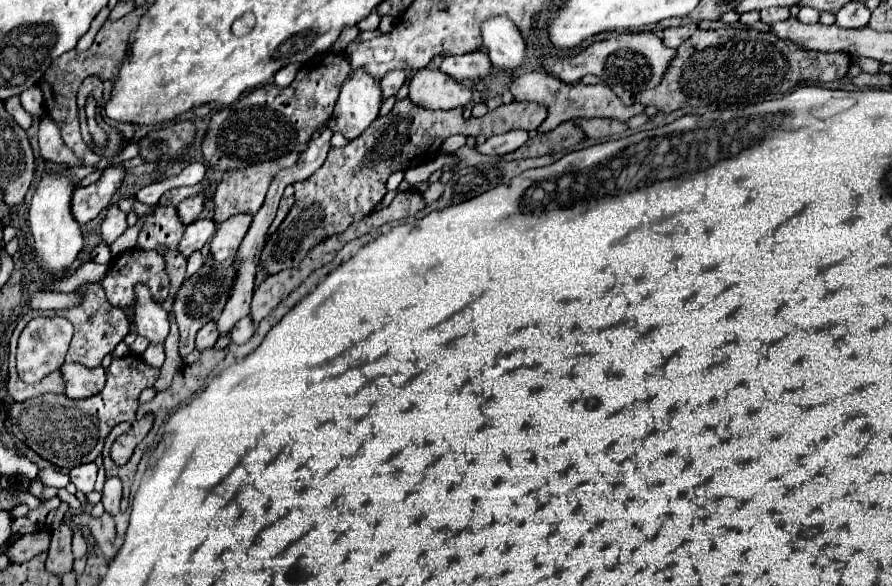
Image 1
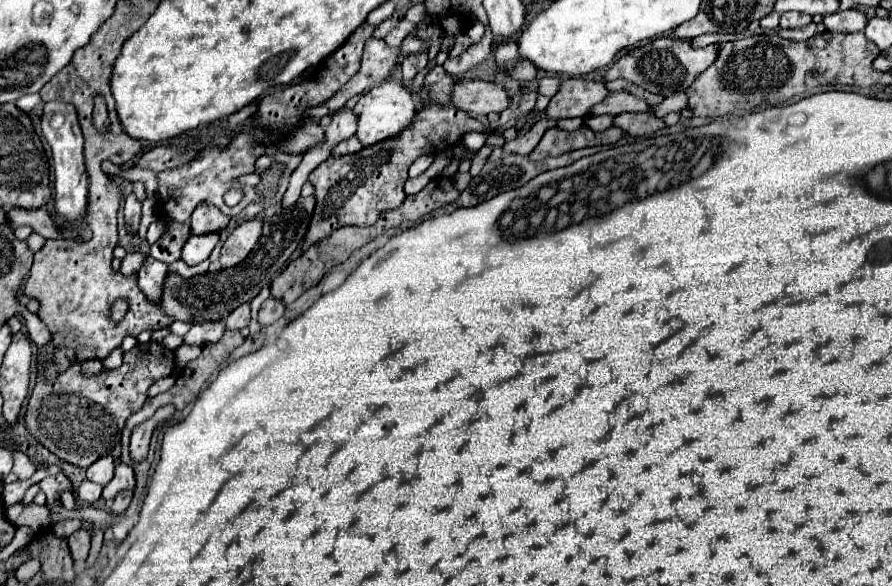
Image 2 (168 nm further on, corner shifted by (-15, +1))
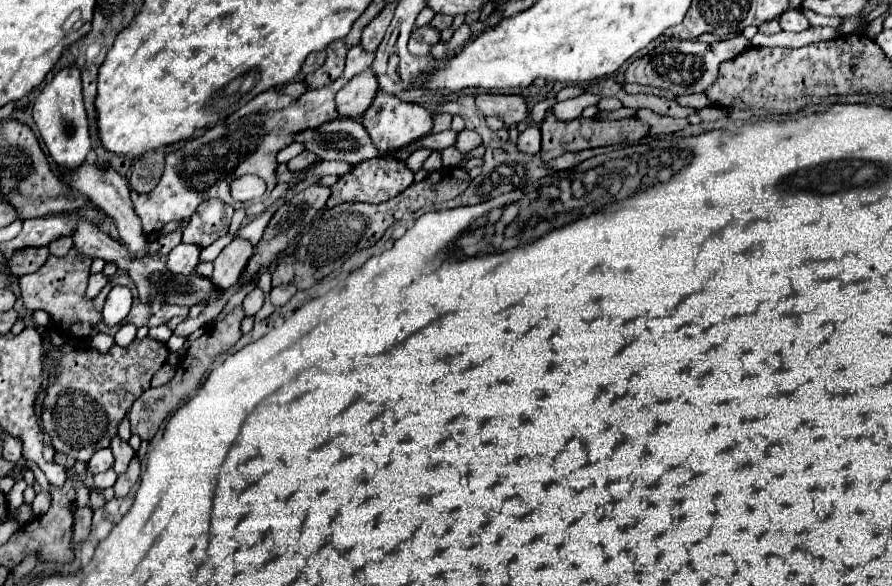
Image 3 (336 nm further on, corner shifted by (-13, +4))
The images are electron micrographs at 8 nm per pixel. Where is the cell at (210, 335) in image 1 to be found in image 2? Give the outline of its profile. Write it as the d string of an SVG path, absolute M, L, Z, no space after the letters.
M249 303L239 305L239 307L225 319L227 329L237 329L237 331L243 329L243 327L247 327L249 321L251 321L251 305L249 305Z

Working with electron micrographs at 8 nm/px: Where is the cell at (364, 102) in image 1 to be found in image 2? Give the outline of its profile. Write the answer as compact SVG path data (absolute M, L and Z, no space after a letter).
M381 83L377 87L373 87L367 95L363 95L357 105L353 107L353 111L359 117L359 129L357 129L357 137L361 139L361 143L365 147L375 145L379 141L385 141L387 137L395 137L399 135L403 129L409 129L413 125L413 117L415 117L415 103L411 93L399 85L399 83Z

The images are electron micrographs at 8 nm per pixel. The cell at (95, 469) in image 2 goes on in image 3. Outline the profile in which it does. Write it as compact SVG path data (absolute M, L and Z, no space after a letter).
M103 448L99 452L93 454L93 458L89 460L87 468L91 474L99 474L99 472L107 472L113 466L113 454L111 448Z

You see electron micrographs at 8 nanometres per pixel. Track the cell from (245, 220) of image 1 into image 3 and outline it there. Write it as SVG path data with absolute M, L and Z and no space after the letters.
M235 236L215 258L213 266L213 284L217 284L221 290L229 290L239 282L241 270L245 268L247 260L253 254L253 244L241 236Z

